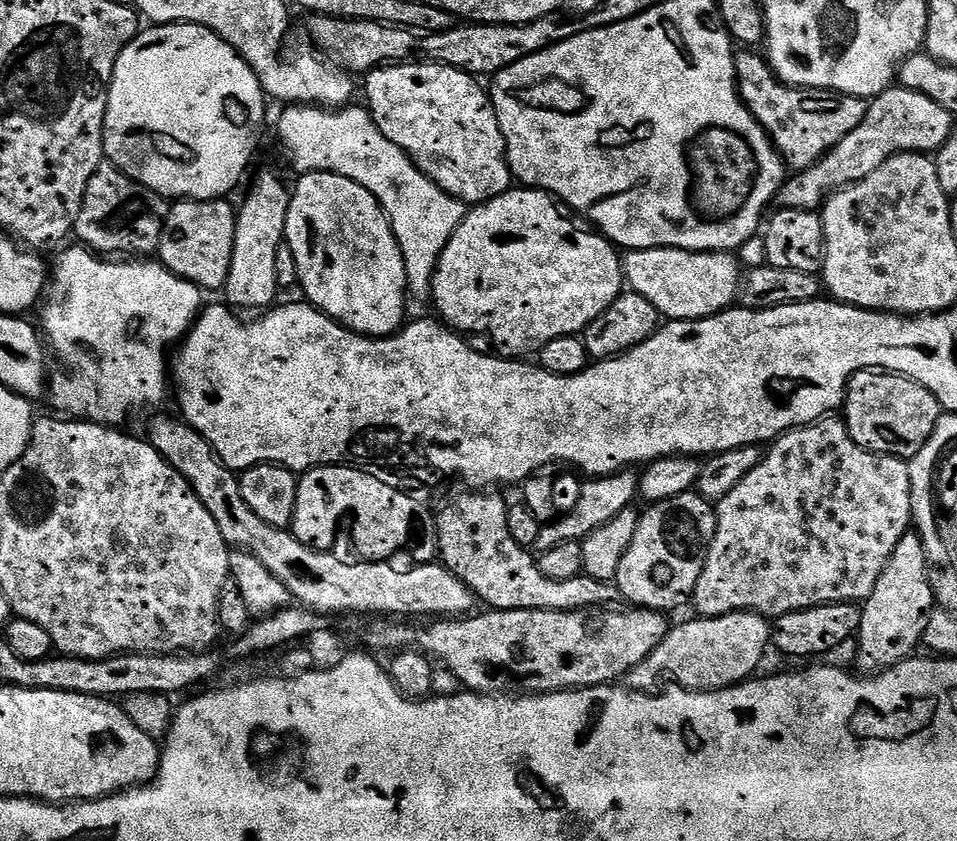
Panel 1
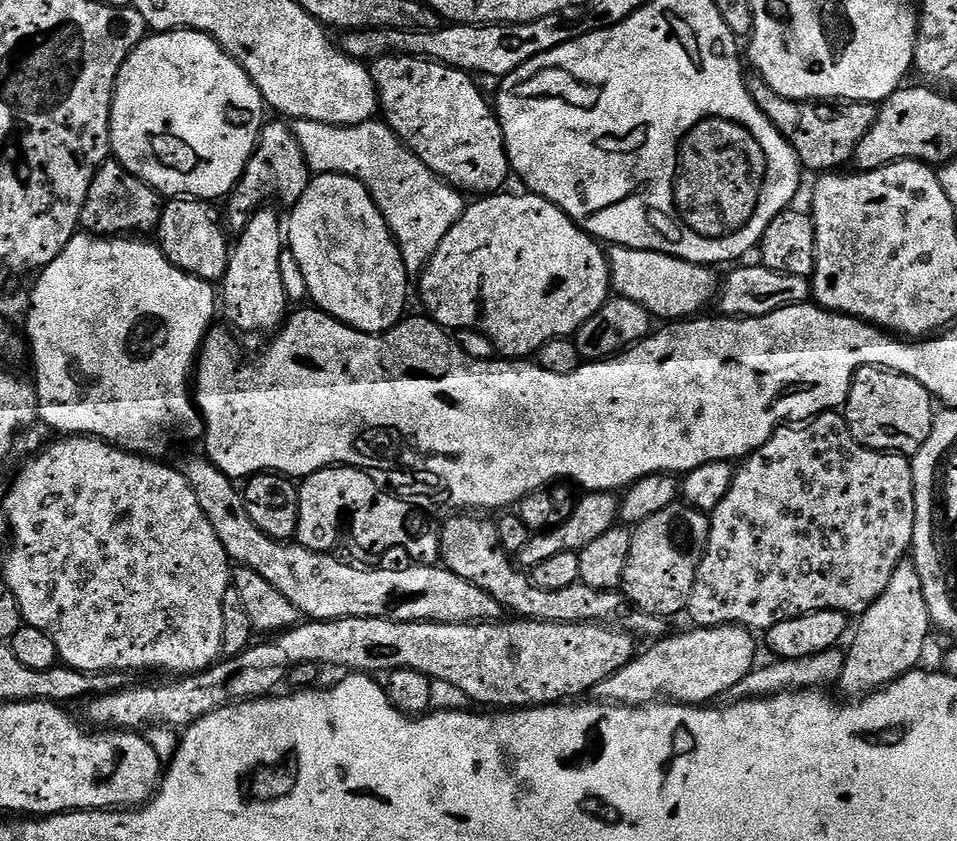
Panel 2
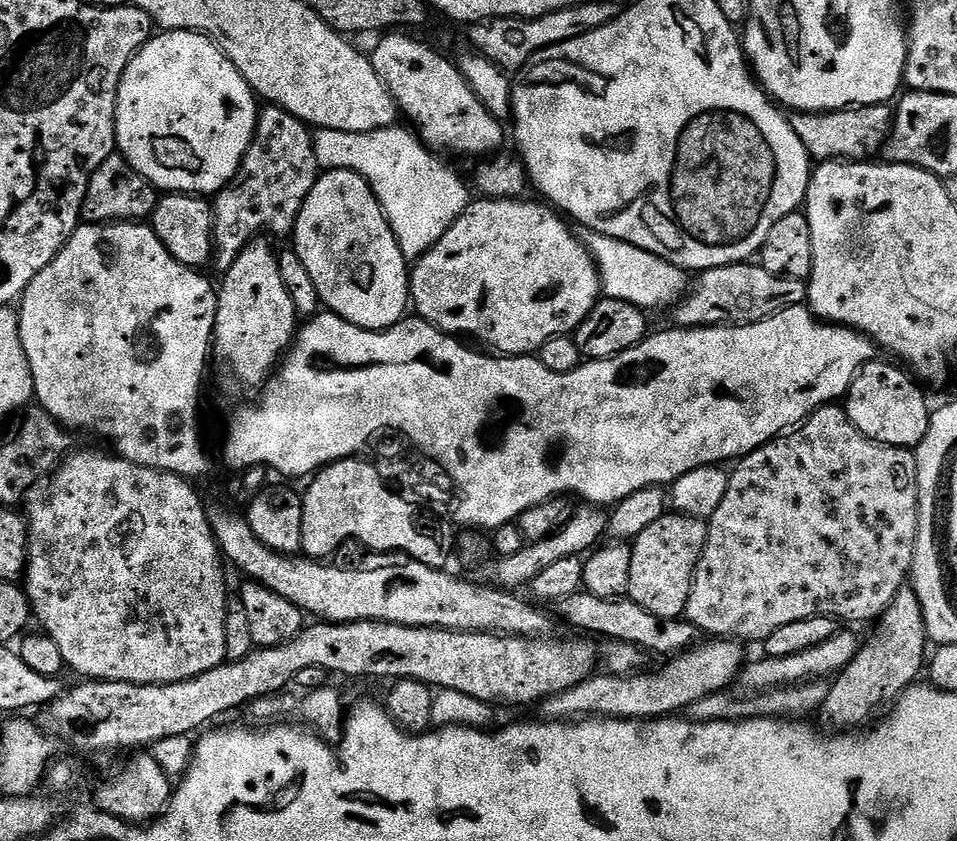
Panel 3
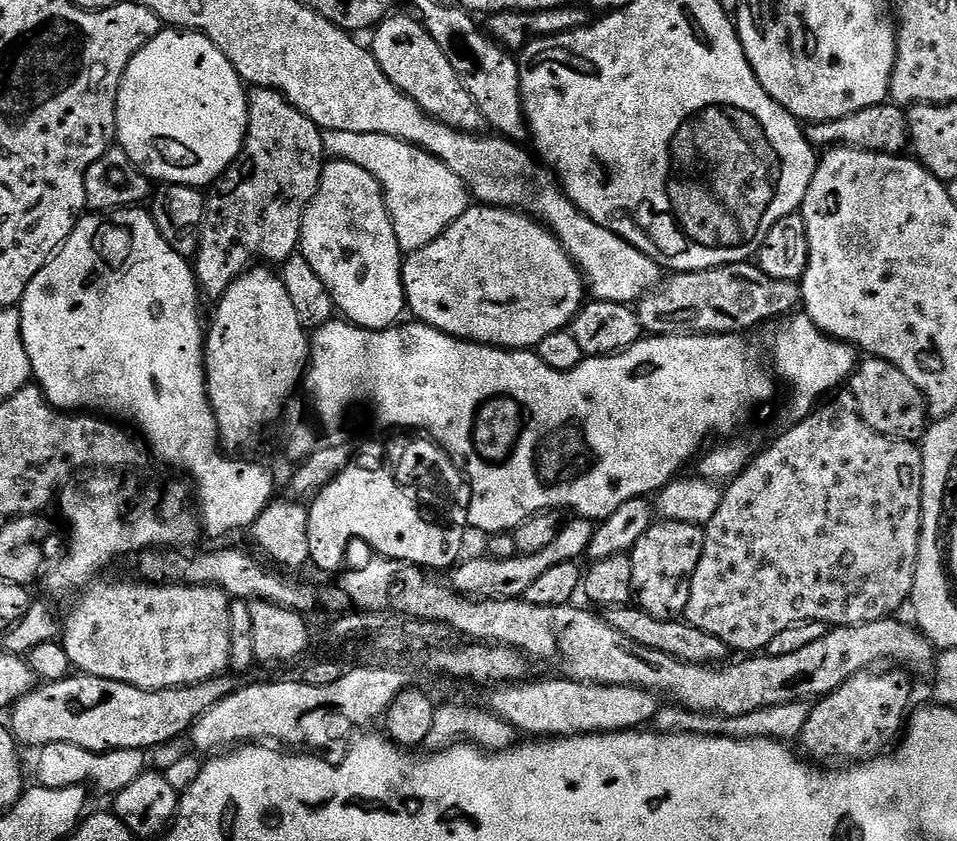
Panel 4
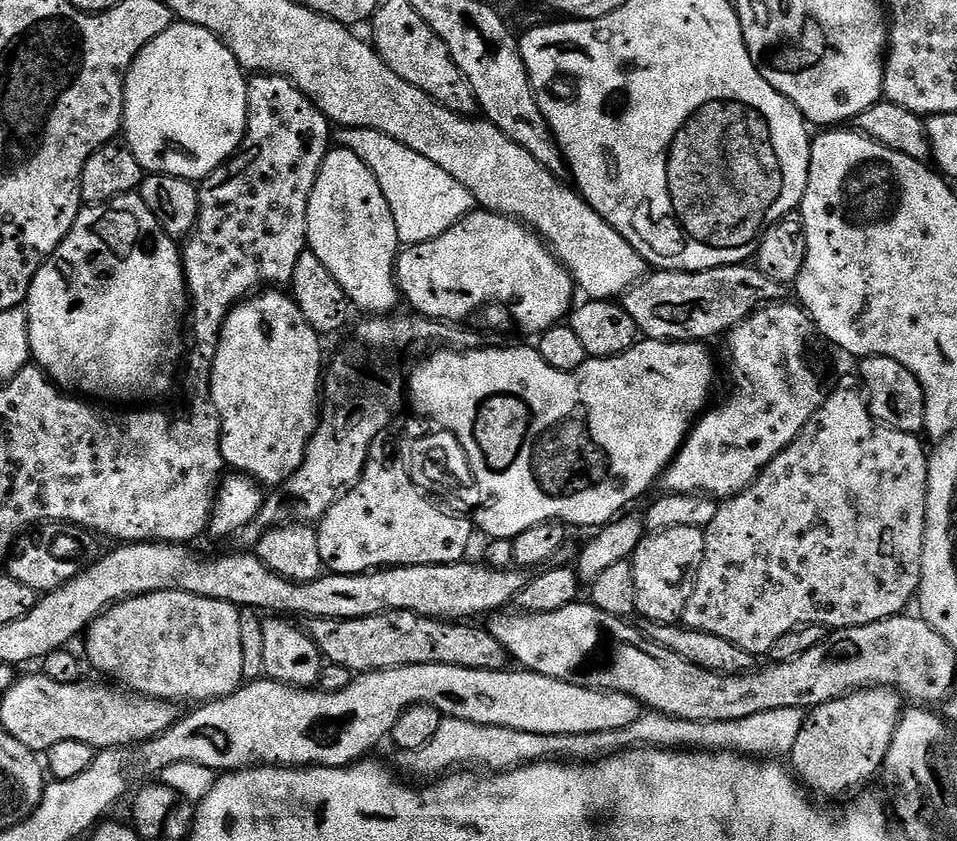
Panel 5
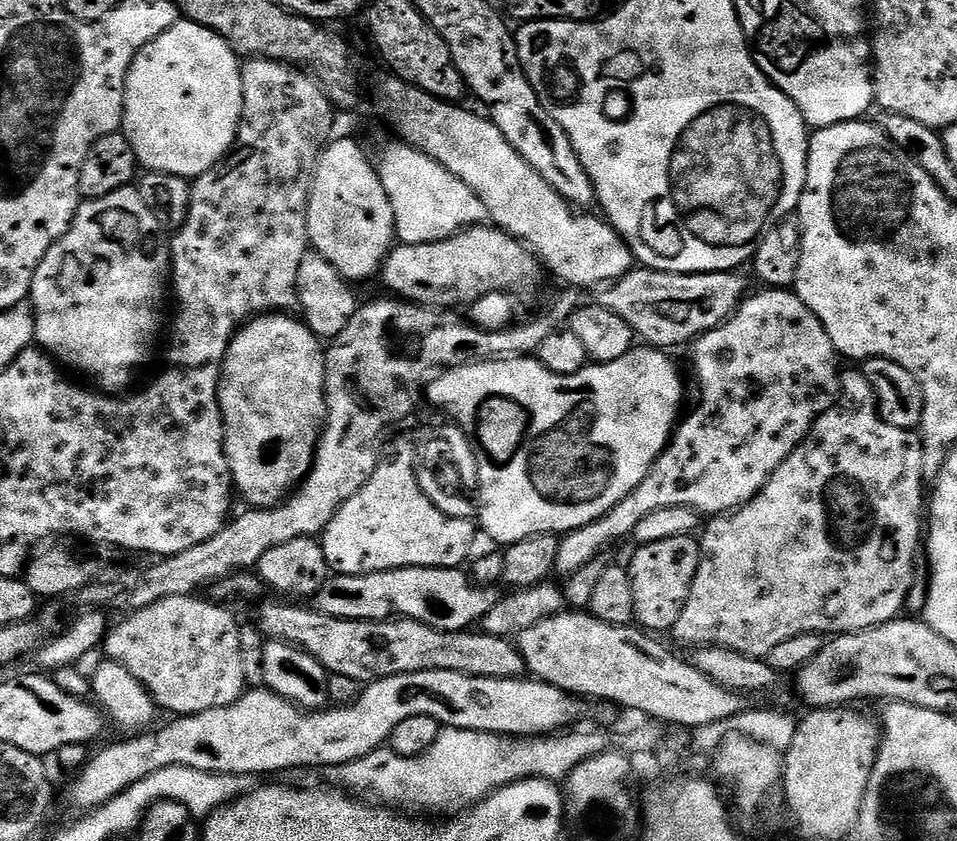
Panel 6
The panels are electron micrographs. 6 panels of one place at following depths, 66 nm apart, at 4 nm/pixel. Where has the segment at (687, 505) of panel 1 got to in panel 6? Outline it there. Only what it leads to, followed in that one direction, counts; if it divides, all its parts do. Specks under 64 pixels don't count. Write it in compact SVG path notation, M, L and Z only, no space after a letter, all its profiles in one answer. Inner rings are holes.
M695 535L675 536L662 538L662 542L641 544L635 550L637 552L633 554L632 561L627 561L626 564L630 586L634 590L635 623L652 634L671 633L672 627L678 622L678 614L682 614L682 606L686 606L686 598L690 598L690 586L694 586L694 574L698 574L700 541Z

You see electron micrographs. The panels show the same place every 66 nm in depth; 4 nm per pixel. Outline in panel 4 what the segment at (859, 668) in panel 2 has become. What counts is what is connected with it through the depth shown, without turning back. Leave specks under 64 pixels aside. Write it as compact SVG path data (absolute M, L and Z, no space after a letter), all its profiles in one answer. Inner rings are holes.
M884 670L859 672L854 678L842 682L838 690L821 696L812 704L812 713L798 737L798 744L804 747L805 754L817 760L812 762L820 766L851 766L867 762L881 755L901 735L910 712L908 703L912 700L913 681L903 680L899 671L880 671Z

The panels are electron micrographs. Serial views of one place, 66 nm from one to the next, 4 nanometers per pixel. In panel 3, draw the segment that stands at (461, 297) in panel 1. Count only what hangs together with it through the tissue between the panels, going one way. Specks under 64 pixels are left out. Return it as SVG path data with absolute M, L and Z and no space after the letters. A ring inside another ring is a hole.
M529 198L476 199L469 203L468 209L456 219L454 226L450 226L450 230L446 230L446 234L442 234L442 238L435 246L411 265L410 304L414 312L416 308L415 315L421 320L430 322L435 328L440 328L449 334L455 334L457 337L473 336L474 339L489 344L492 347L489 349L506 356L530 356L539 353L541 346L550 342L550 338L575 333L581 322L592 313L593 306L602 296L600 271L596 268L596 263L592 260L592 255L588 252L588 247L585 246L583 239L579 235L576 237L568 229L569 221L559 211L549 207L547 203L535 204L534 201L528 200Z

